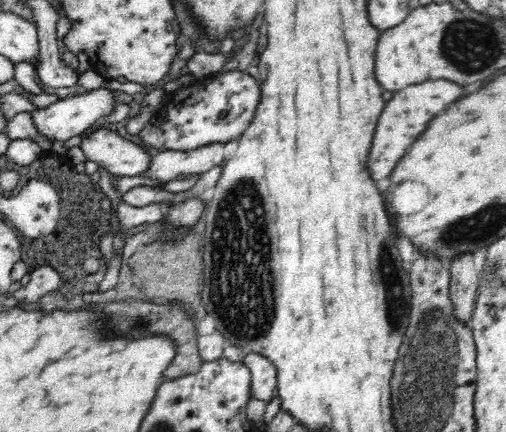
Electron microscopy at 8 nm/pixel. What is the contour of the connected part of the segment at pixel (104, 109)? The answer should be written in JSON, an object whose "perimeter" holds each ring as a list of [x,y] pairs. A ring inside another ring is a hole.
{"perimeter":[[[100,89],[86,92],[79,97],[67,98],[65,100],[57,100],[49,104],[47,107],[35,108],[28,113],[31,117],[31,122],[39,134],[39,138],[44,136],[49,142],[54,143],[56,140],[67,141],[72,136],[83,134],[86,128],[92,127],[95,120],[99,116],[103,117],[116,105],[116,101],[112,96],[112,91],[108,89]]]}

